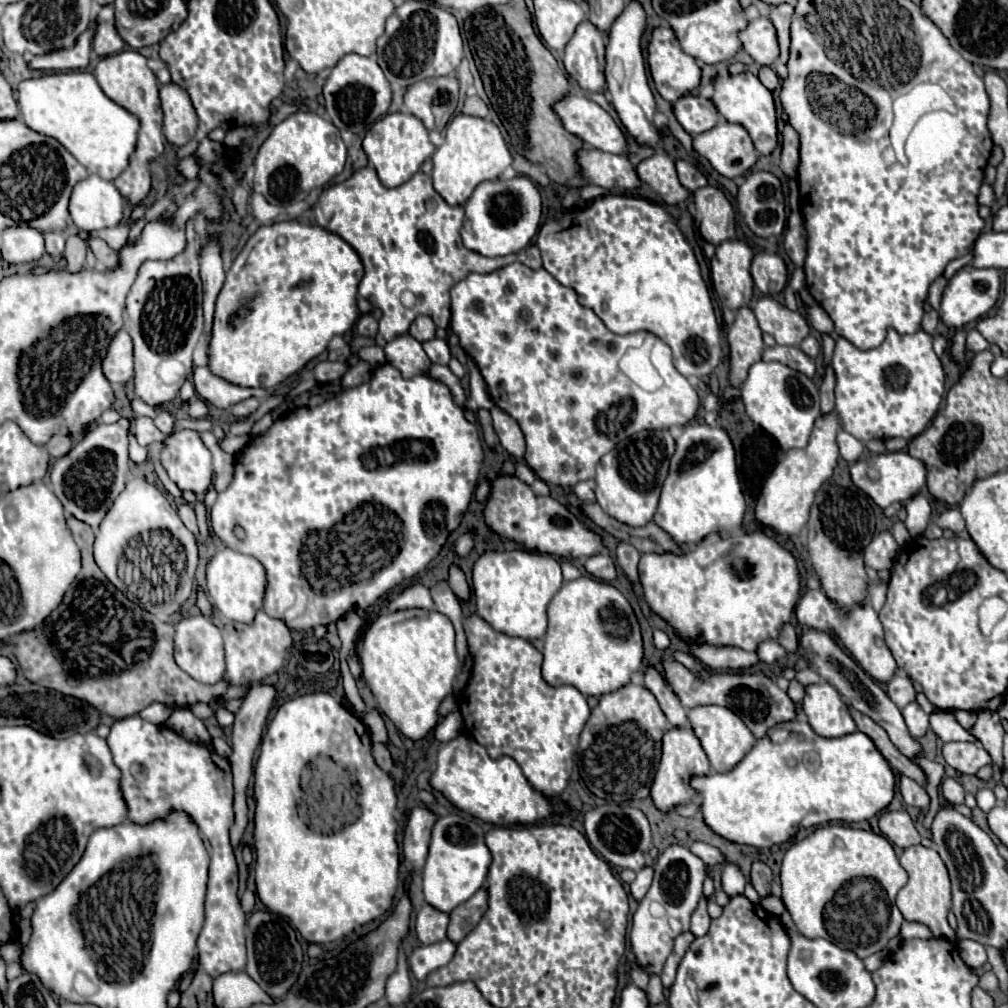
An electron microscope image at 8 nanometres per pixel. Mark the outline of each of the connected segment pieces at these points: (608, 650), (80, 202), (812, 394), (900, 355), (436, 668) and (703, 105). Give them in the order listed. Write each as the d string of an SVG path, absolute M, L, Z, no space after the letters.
M580 576L576 580L564 582L562 588L556 592L556 596L550 600L546 616L548 616L548 630L544 636L544 650L542 650L544 654L542 678L546 684L550 686L570 684L578 688L584 696L600 698L604 694L610 694L626 686L632 674L640 670L642 660L644 660L640 624L628 600L612 584L590 578L590 576Z
M92 174L74 186L70 216L86 232L112 228L124 218L124 198L112 182Z
M760 360L750 368L748 378L742 384L742 402L748 418L774 436L784 452L792 448L804 448L808 444L814 420L820 416L818 388L814 382L778 362Z
M890 330L886 340L878 348L866 352L858 350L844 338L838 338L832 368L836 374L836 416L840 420L840 426L864 444L872 438L886 440L902 436L906 440L912 440L932 422L944 394L944 370L932 350L932 336L924 330L906 336Z
M402 612L378 616L364 634L362 650L358 654L362 664L362 674L372 690L380 710L394 722L394 726L410 740L424 738L438 722L440 702L452 692L452 682L457 677L460 662L454 646L454 628L452 622L440 614L430 612L424 618L406 618Z
M694 94L682 96L680 100L676 100L672 104L672 108L674 108L676 120L682 124L682 128L690 136L702 134L718 122L718 112L716 112L714 104L706 98L694 96Z

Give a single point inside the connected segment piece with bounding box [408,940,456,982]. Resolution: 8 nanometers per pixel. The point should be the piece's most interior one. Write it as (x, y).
(424, 959)

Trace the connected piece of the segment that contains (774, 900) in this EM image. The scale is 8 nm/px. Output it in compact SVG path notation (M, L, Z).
M774 894L760 898L760 906L764 906L768 912L772 912L772 914L776 914L776 916L780 916L780 914L784 912L784 904L782 904L782 900L780 900L778 896L774 896Z

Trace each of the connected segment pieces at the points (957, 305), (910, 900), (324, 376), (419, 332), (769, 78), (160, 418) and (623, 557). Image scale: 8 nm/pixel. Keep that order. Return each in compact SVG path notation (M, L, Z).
M968 264L960 272L956 272L956 276L952 280L948 280L948 286L946 286L944 296L942 296L940 318L946 326L962 328L964 324L984 316L996 304L998 294L1000 294L1000 276L998 276L998 272L994 268L978 270L972 264Z
M922 844L910 846L900 856L902 868L908 872L906 886L896 896L896 906L902 912L904 920L920 922L928 926L934 936L940 938L954 938L954 930L946 922L946 914L952 906L951 882L948 880L948 870L934 848L926 848Z
M320 362L316 368L314 368L314 378L318 382L332 382L332 380L338 380L344 376L344 372L348 370L350 366L346 362Z
M418 316L410 328L408 328L408 334L412 334L418 342L426 342L426 340L432 340L434 338L434 332L436 332L436 326L432 322L430 316Z
M768 66L760 68L758 78L760 78L760 82L762 82L768 90L774 90L774 88L778 86L778 76L776 76L776 74L774 74L774 70L772 70L772 68L768 68Z
M158 410L158 416L154 418L154 424L162 430L162 432L170 432L172 426L174 426L176 418L168 412L168 410Z
M620 542L618 548L616 548L616 560L618 560L620 568L624 570L624 574L632 582L638 582L638 560L640 560L640 552L632 544Z

